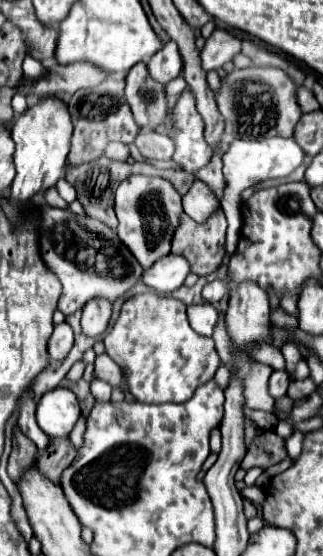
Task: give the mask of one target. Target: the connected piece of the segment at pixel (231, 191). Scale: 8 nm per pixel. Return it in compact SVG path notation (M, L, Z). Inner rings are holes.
M265 138L265 140L235 140L229 144L229 150L223 154L223 174L227 182L225 198L221 200L221 208L227 216L229 230L227 230L227 254L235 252L235 244L239 240L239 204L241 204L241 192L257 182L263 182L267 178L287 178L293 174L301 164L305 162L303 148L293 138Z

